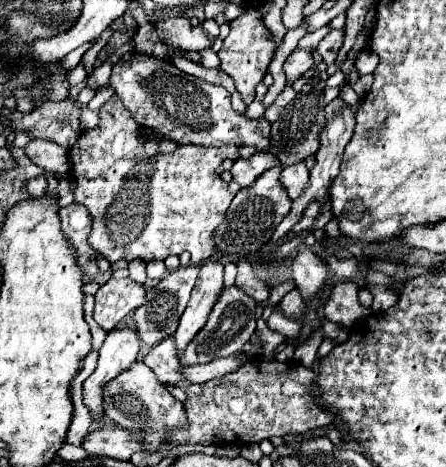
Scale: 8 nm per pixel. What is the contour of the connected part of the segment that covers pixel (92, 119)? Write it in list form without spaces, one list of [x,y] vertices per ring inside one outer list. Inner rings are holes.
[[[83,107],[80,117],[80,127],[83,131],[93,129],[99,124],[98,112],[90,110],[88,107]]]

